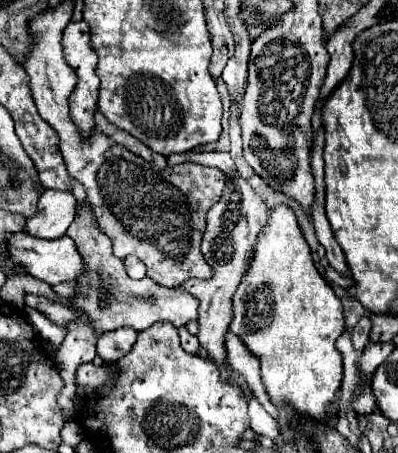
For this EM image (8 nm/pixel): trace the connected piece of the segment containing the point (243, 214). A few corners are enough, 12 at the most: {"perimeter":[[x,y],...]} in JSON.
{"perimeter":[[237,170],[207,212],[213,278],[181,288],[199,300],[199,344],[227,364],[231,296],[269,208]]}

